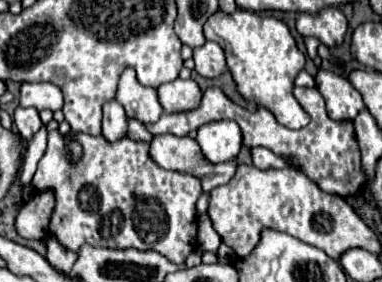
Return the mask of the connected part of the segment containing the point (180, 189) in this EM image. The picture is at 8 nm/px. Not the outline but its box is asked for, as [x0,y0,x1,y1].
[33,131,203,263]

